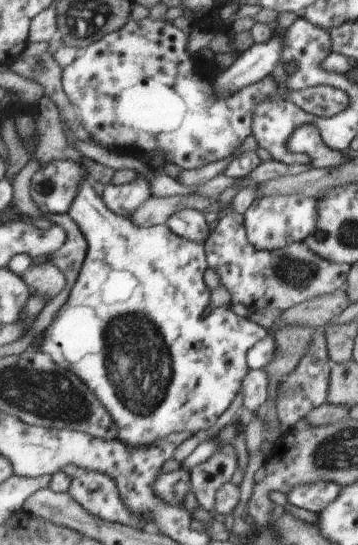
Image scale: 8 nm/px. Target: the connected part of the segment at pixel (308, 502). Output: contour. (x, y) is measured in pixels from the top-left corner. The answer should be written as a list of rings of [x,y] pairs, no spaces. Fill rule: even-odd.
[[[318,480],[317,482],[298,485],[285,496],[292,505],[318,514],[324,506],[330,505],[339,493],[340,487],[334,482]]]

